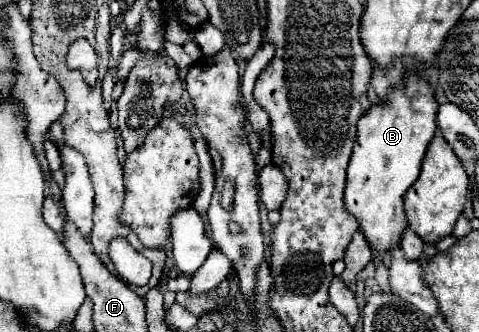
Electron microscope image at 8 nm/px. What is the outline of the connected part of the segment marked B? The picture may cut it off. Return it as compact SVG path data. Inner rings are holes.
M408 75L402 87L390 91L388 101L374 105L360 121L354 153L348 165L344 205L356 217L372 253L388 255L400 245L408 227L404 215L404 193L420 175L420 163L434 137L434 115L438 103L430 85L416 75Z

